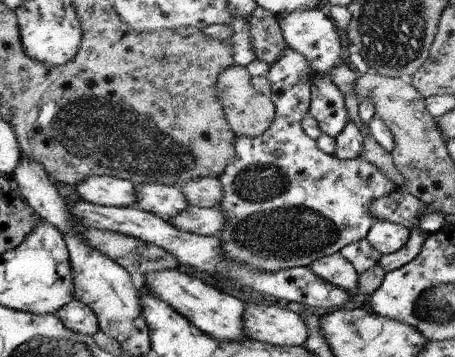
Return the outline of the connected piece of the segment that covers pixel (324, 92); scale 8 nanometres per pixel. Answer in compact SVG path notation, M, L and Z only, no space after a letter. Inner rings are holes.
M312 72L312 96L309 114L318 122L320 131L336 139L348 121L344 95L324 74Z

